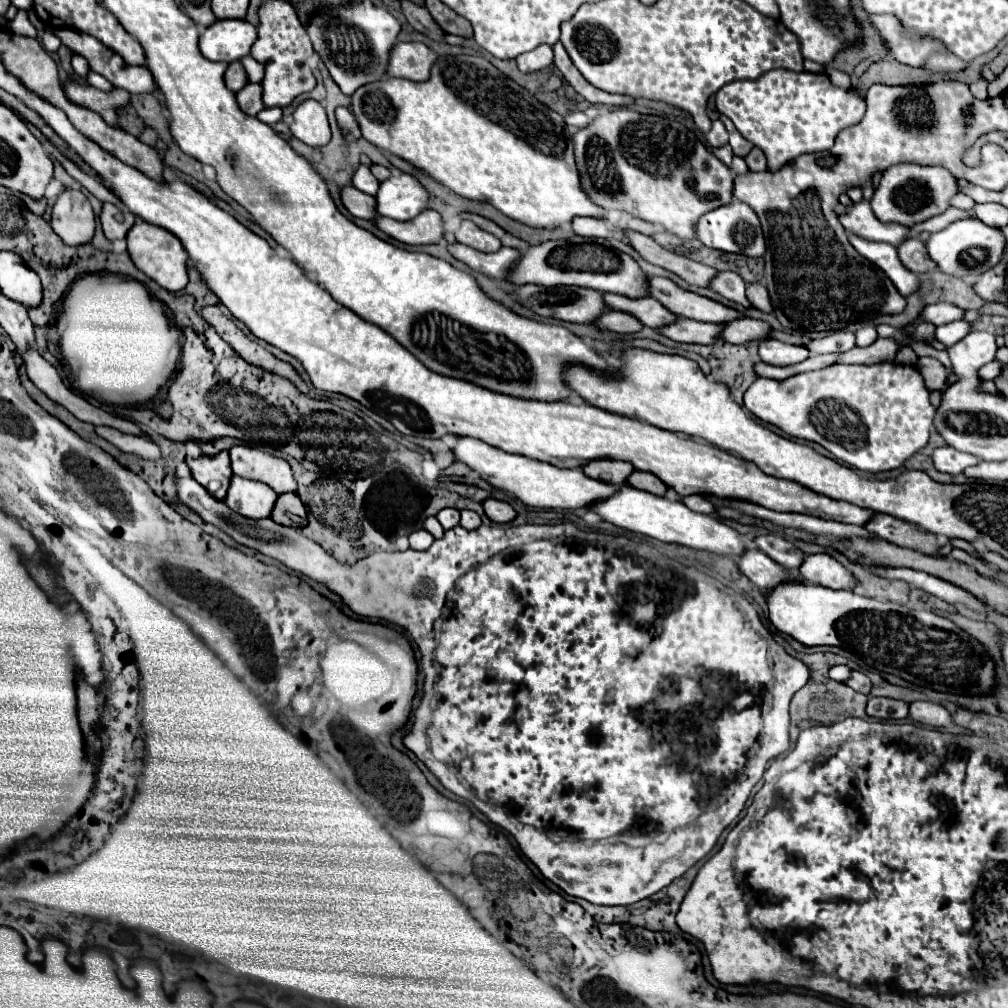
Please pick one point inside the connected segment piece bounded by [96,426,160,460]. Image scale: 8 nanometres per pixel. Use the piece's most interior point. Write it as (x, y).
(137, 445)

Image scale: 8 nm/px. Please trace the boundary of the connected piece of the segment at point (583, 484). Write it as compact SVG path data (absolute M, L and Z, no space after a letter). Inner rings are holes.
M458 438L454 446L456 458L464 464L468 464L474 472L480 474L486 482L500 490L512 492L516 498L520 498L526 506L534 508L590 508L594 502L610 498L612 492L616 492L616 486L604 484L600 480L592 480L582 474L580 468L576 470L566 470L566 468L556 468L548 462L524 458L520 454L508 454L504 450L496 450L494 446L488 446L476 438Z

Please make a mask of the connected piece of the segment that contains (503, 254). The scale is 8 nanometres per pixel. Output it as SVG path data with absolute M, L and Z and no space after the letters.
M460 242L448 244L446 248L456 260L464 262L472 270L490 278L506 278L508 268L520 258L520 252L516 252L514 248L500 248L500 252L494 252L494 254L476 252L474 248L468 248Z

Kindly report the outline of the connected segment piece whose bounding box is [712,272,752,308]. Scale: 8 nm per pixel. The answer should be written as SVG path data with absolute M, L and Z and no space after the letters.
M718 272L712 290L722 294L728 300L734 300L736 304L742 304L744 308L750 308L750 300L746 298L746 284L736 272Z

